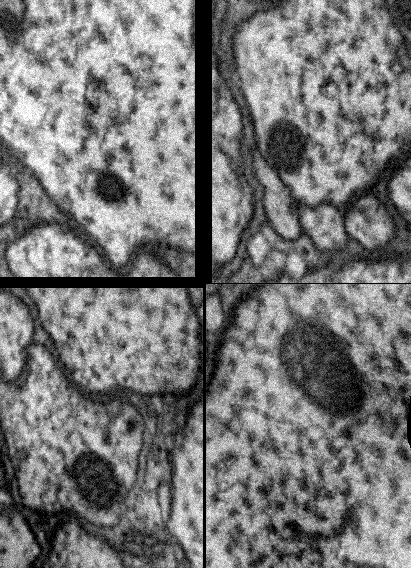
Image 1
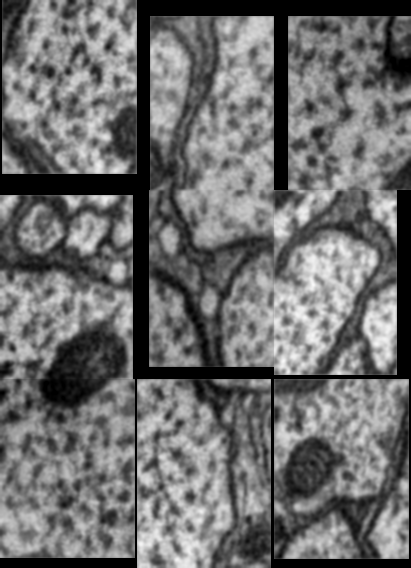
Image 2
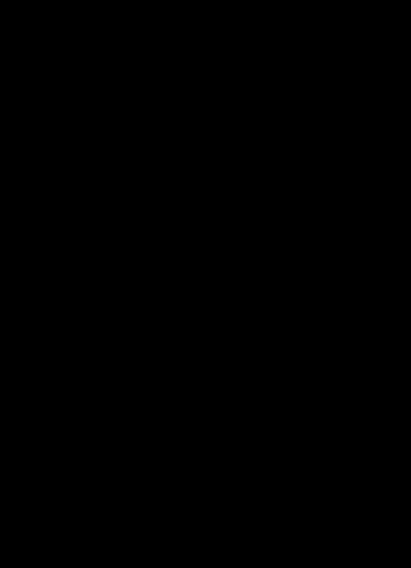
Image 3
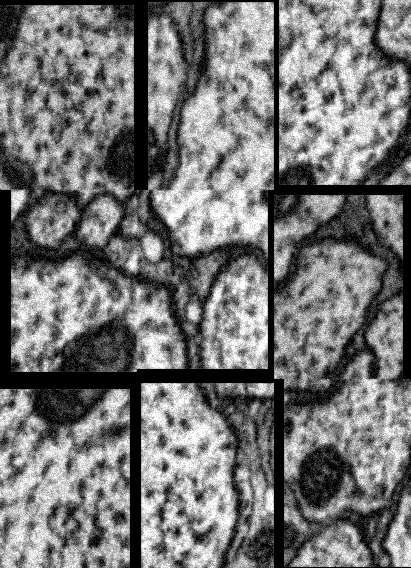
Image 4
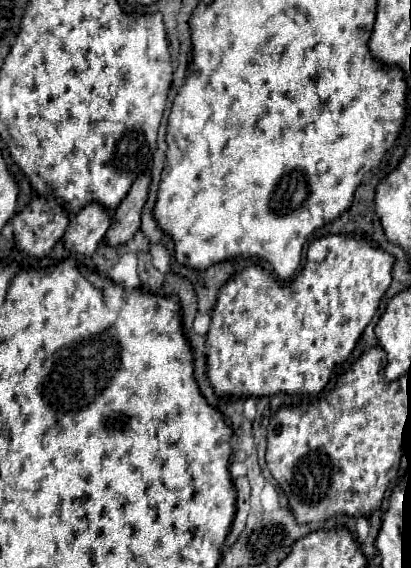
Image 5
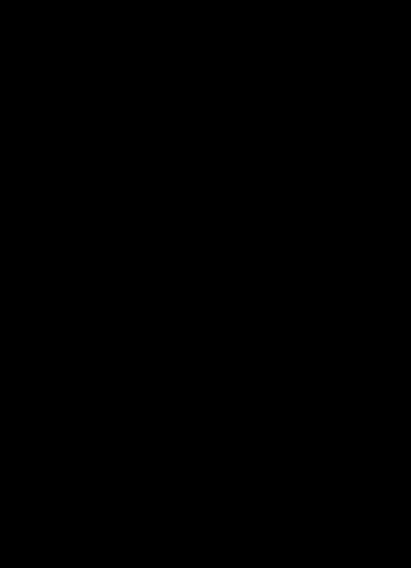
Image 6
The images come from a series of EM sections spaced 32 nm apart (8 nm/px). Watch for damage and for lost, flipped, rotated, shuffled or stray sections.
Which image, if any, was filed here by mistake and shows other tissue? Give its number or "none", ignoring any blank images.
none

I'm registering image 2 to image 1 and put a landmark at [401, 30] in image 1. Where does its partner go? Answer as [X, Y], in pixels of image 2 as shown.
[17, 15]

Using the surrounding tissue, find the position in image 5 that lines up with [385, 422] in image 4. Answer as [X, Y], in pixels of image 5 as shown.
[376, 423]

